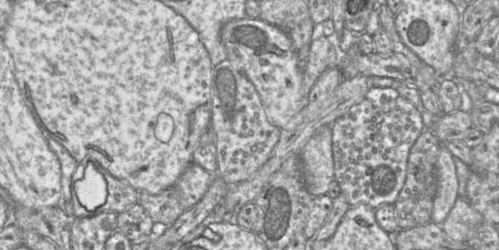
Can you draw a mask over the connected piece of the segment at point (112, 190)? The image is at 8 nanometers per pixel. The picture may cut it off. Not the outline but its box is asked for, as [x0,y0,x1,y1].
[86,160,139,215]

